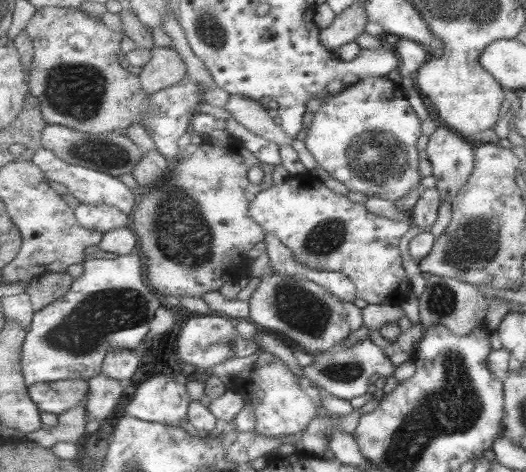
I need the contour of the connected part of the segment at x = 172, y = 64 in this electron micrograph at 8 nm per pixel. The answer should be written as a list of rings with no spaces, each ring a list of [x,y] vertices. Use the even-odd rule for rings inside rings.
[[[171,46],[153,48],[153,60],[140,73],[141,83],[154,94],[176,86],[189,76],[189,65],[181,51]]]

